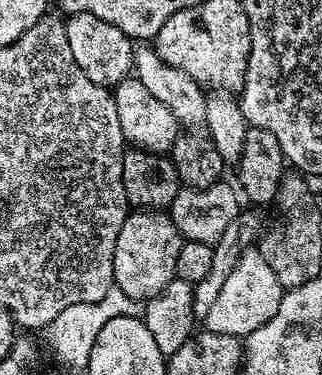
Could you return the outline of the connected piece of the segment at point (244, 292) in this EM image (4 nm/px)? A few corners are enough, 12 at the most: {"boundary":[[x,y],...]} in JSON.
{"boundary":[[258,250],[226,278],[207,331],[247,338],[285,291]]}

